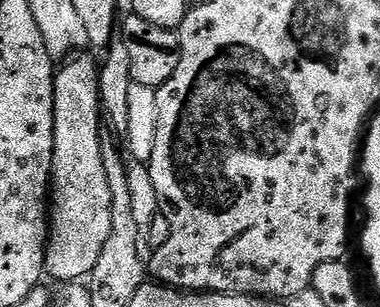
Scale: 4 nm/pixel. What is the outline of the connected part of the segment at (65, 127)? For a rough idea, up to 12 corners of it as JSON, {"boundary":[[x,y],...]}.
{"boundary":[[98,62],[53,79],[45,272],[88,278],[111,232]]}

